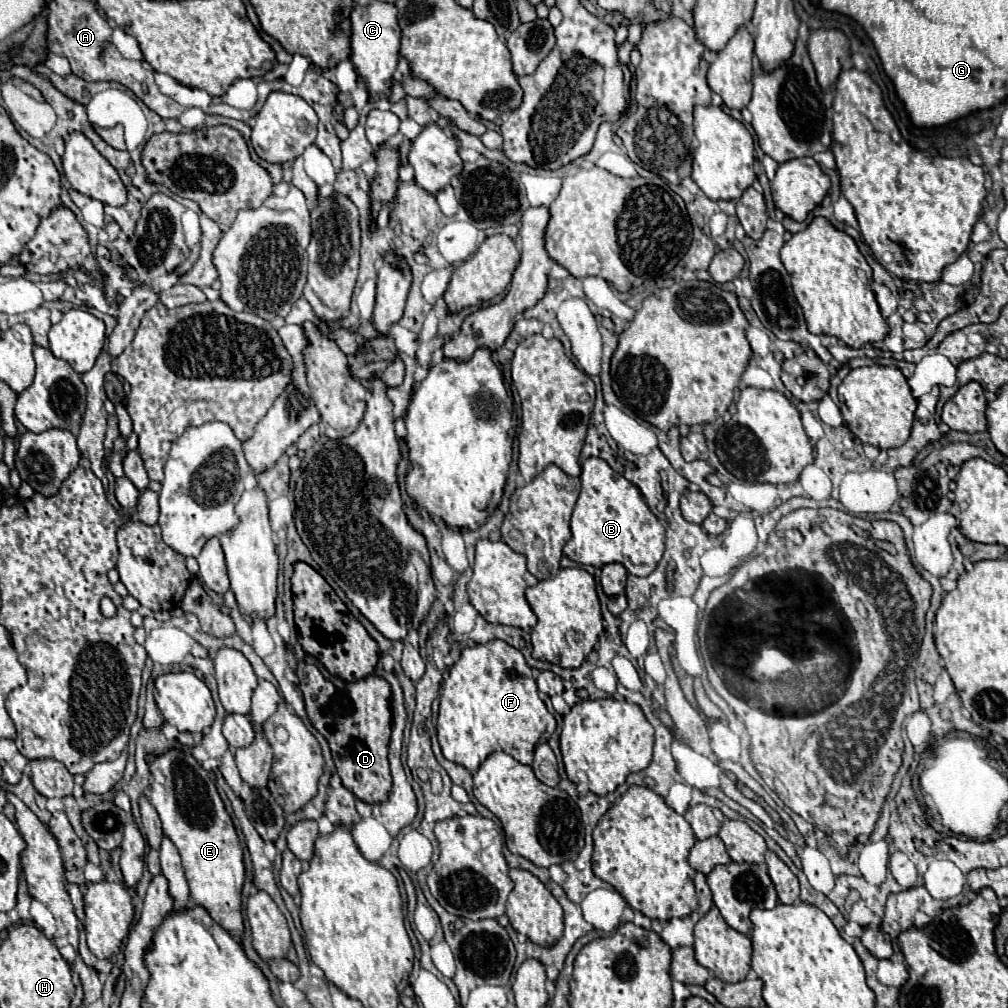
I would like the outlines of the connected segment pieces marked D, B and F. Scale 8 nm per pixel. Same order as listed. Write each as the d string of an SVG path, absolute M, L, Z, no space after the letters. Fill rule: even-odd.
M308 654L302 658L302 662L298 662L296 676L300 678L308 718L328 740L342 784L366 804L384 802L392 788L388 768L388 742L392 730L390 684L376 674L370 674L358 682L344 682L332 676L318 658Z
M586 458L580 480L582 490L572 512L572 538L564 546L564 554L578 564L602 568L618 562L634 576L648 576L664 554L664 528L646 506L644 496L602 458Z
M504 640L464 648L442 686L438 742L444 756L476 772L492 752L506 752L522 764L532 764L532 754L542 734L556 730L554 716L538 696L532 668L520 650Z

